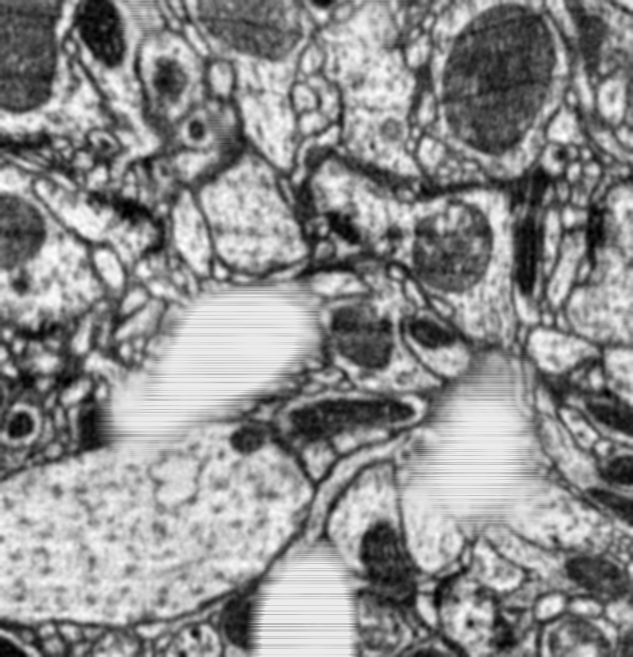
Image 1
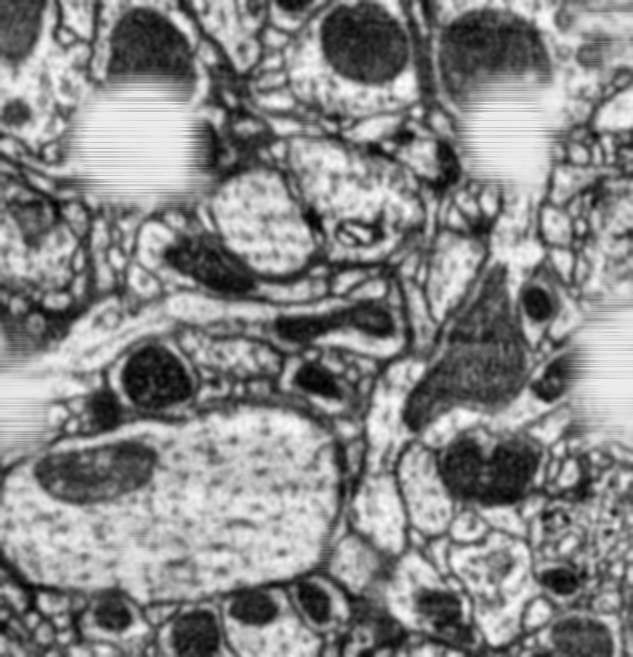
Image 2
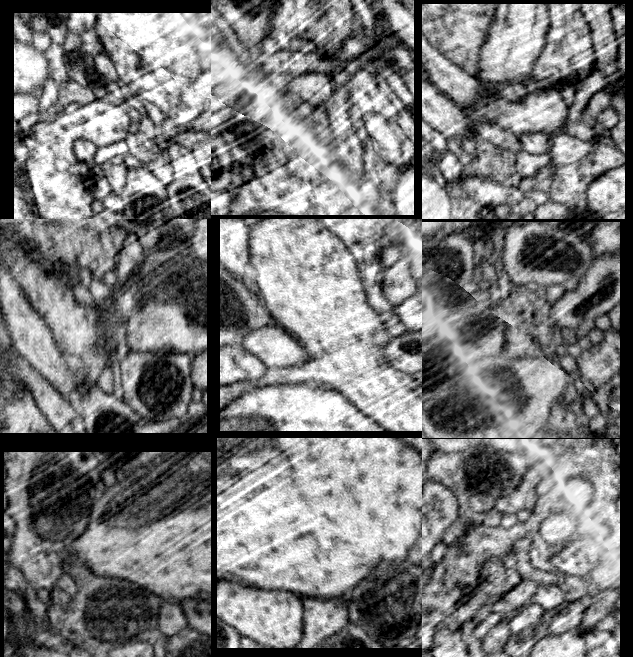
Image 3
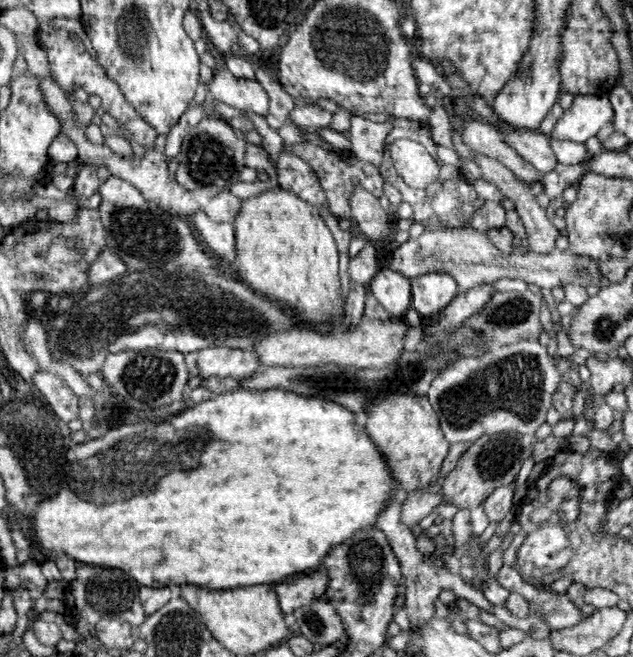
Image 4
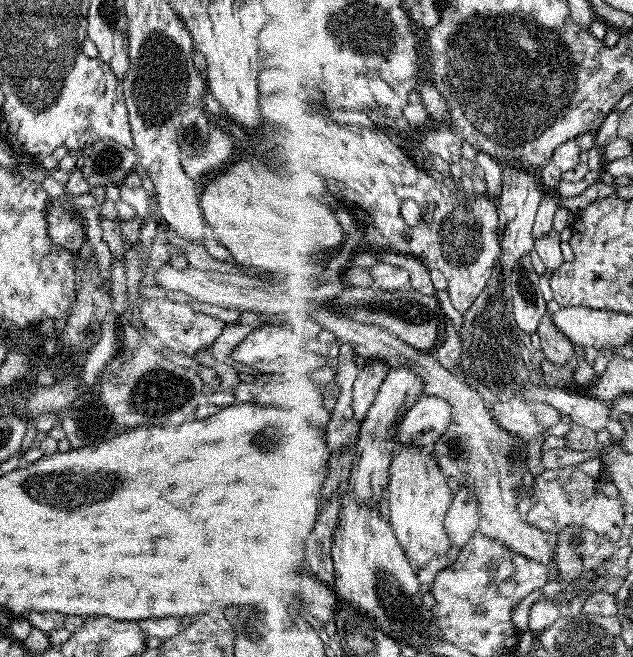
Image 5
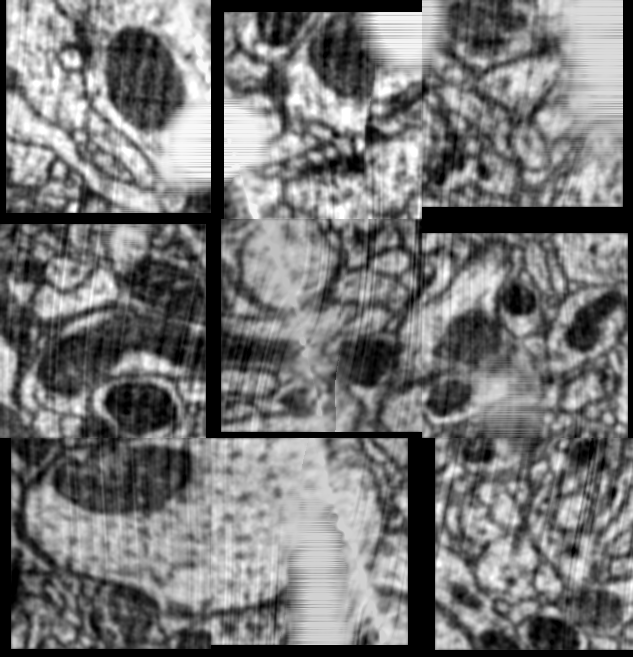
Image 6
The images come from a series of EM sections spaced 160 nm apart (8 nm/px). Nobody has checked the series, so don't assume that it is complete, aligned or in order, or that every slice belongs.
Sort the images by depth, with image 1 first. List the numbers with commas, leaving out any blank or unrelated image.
1, 5, 2, 6, 4, 3

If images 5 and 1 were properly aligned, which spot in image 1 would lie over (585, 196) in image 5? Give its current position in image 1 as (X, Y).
(591, 175)

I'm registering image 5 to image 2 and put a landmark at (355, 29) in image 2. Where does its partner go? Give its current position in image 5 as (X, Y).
(346, 9)

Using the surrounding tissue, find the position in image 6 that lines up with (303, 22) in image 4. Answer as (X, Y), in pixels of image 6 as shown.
(306, 38)

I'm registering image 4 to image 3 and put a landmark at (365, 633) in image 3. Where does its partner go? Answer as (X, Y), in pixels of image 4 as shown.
(332, 610)

